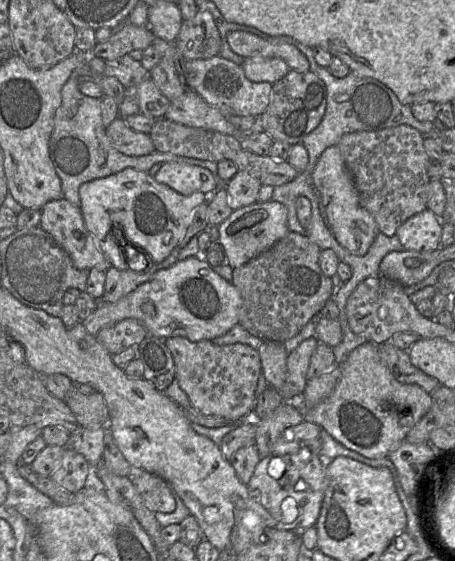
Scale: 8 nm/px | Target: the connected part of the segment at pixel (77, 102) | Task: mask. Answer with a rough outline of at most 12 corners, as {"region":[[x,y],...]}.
{"region":[[78,76],[61,90],[49,153],[63,198],[80,208],[81,184],[157,163],[217,163],[154,151],[127,156],[102,122],[102,99]]}

